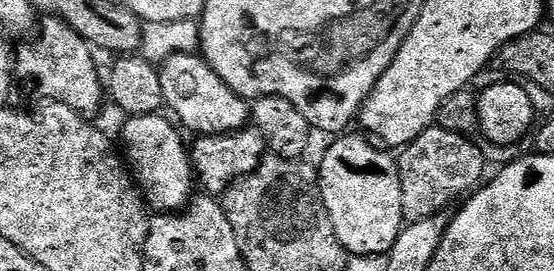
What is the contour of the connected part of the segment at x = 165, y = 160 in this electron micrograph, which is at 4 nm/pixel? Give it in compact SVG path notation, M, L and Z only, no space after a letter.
M163 113L129 117L128 123L124 126L123 153L126 155L130 173L142 191L147 205L156 212L176 212L189 201L193 193L194 171L189 161L189 147L186 142L184 146L183 140L180 139L181 131L171 121L168 123L164 117Z

